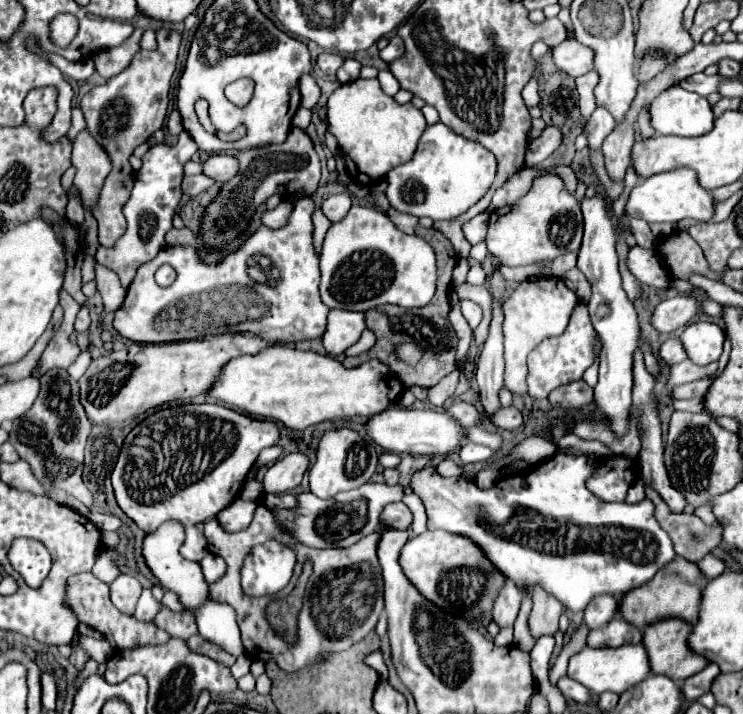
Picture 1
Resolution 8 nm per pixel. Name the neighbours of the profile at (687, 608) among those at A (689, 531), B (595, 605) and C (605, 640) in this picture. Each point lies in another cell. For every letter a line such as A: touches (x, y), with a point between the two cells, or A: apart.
A: touches (686, 559)
B: touches (619, 606)
C: touches (628, 622)

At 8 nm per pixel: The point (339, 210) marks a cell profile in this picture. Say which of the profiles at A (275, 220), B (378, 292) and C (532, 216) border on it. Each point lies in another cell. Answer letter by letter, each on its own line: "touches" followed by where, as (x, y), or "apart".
A: apart
B: touches (344, 216)
C: apart

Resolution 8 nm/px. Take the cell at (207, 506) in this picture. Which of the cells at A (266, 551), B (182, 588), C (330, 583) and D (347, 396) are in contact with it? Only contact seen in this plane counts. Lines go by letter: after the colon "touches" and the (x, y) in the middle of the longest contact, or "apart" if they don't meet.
A: apart
B: touches (183, 539)
C: touches (205, 539)
D: touches (247, 414)

